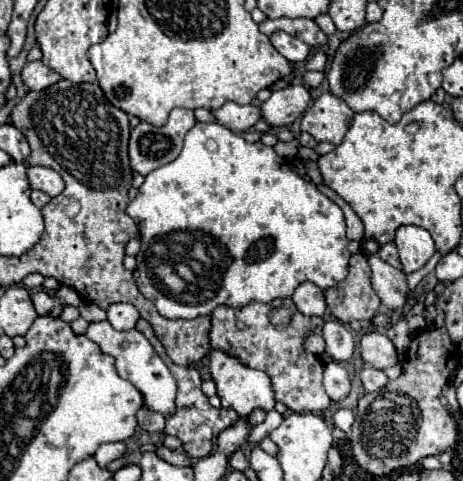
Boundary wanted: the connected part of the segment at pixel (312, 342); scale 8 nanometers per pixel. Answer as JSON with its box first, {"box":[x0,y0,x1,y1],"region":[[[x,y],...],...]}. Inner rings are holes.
{"box":[305,335,325,355],"region":[[[309,335],[305,339],[305,349],[311,351],[311,353],[315,353],[315,355],[321,355],[325,351],[325,339],[323,339],[323,335]]]}

